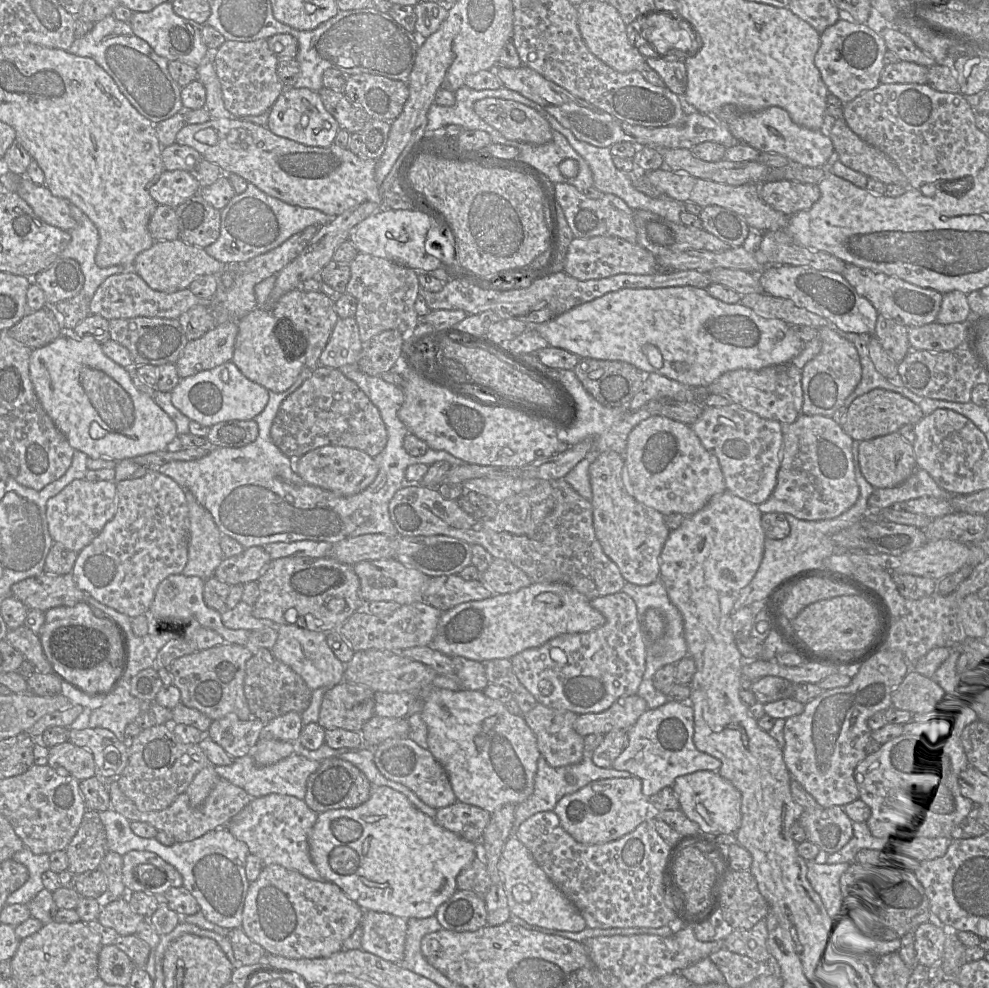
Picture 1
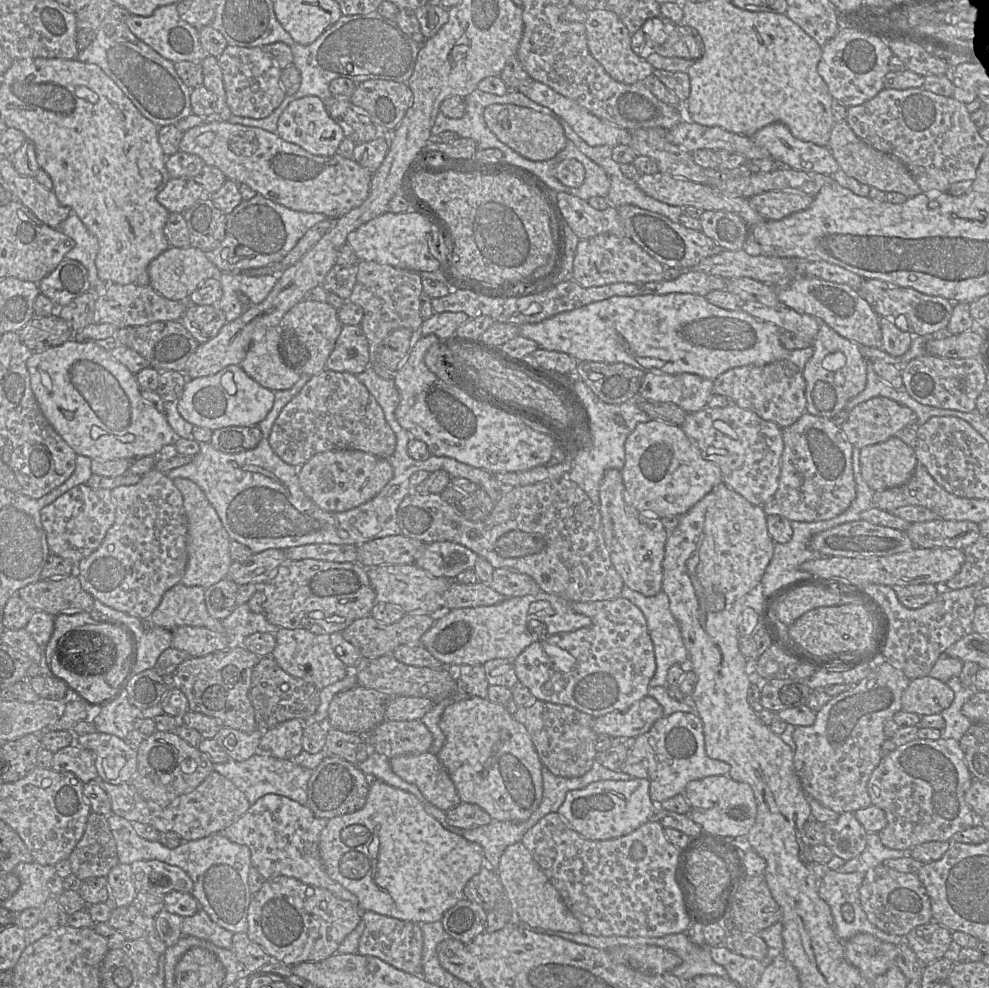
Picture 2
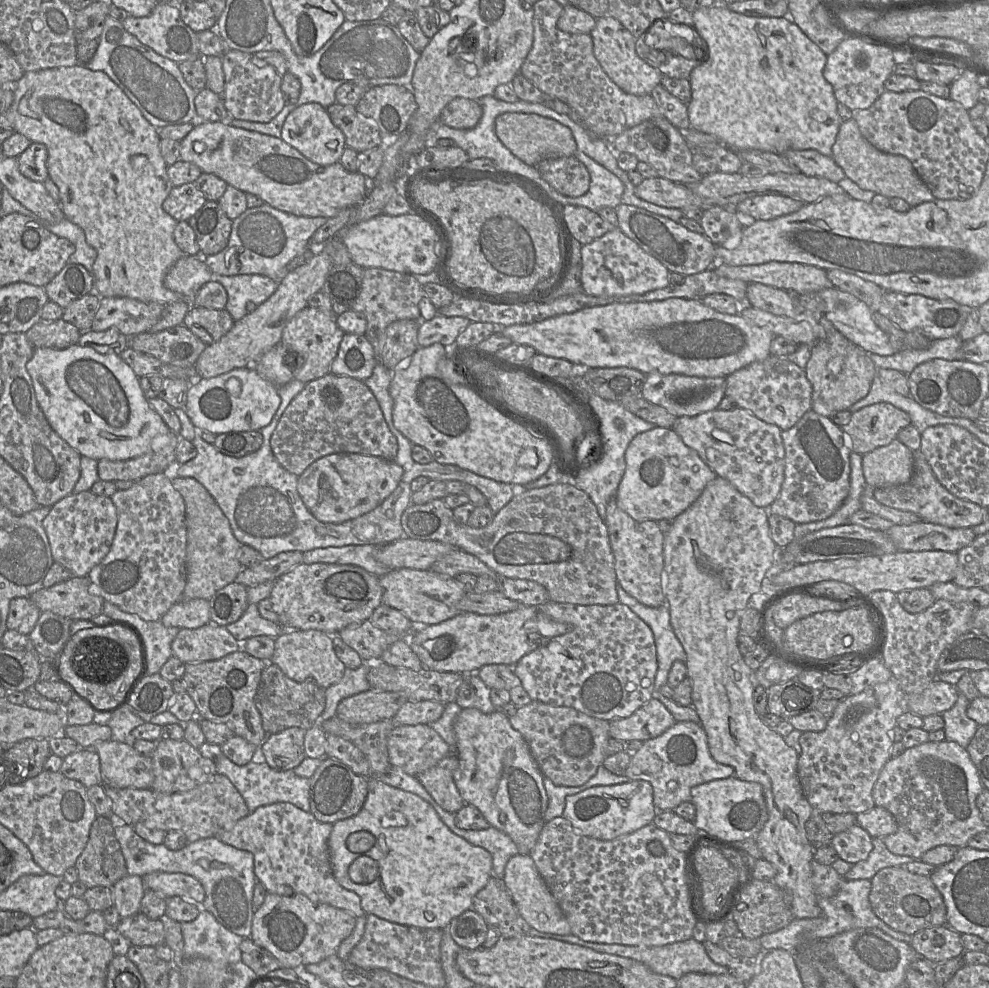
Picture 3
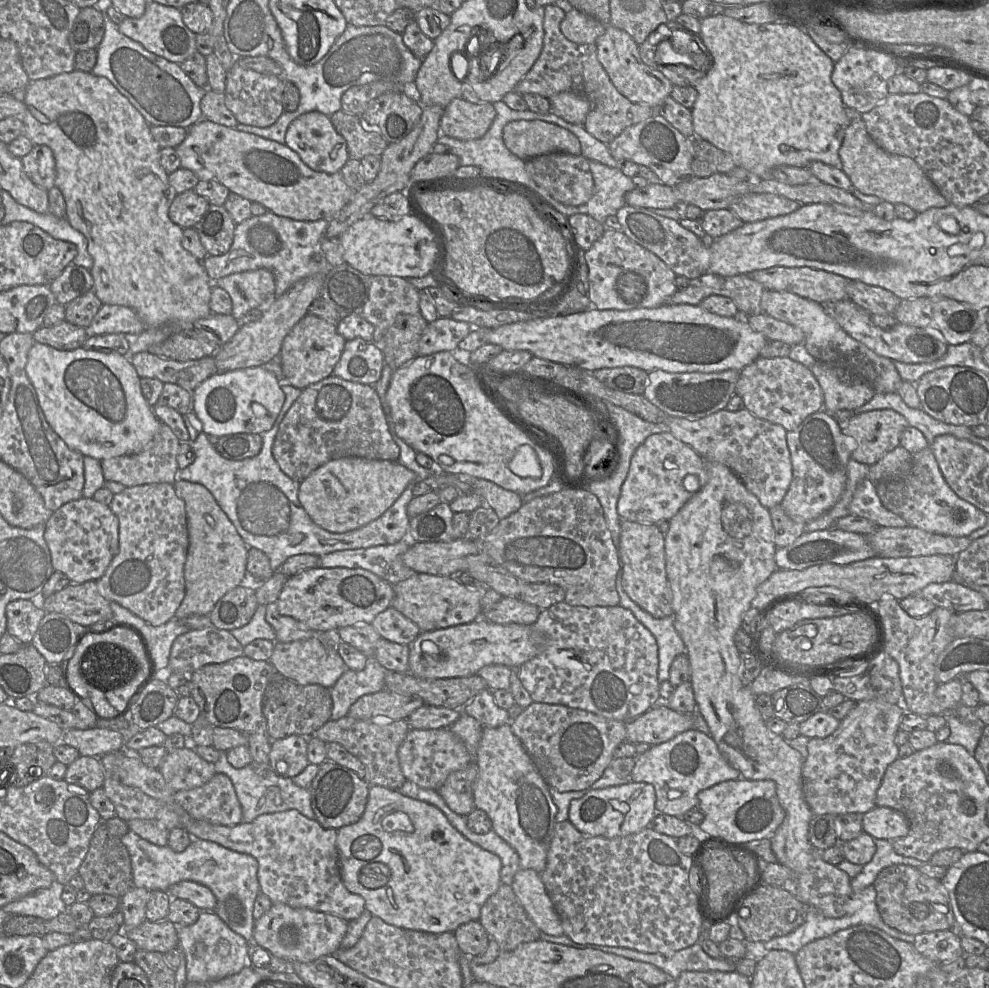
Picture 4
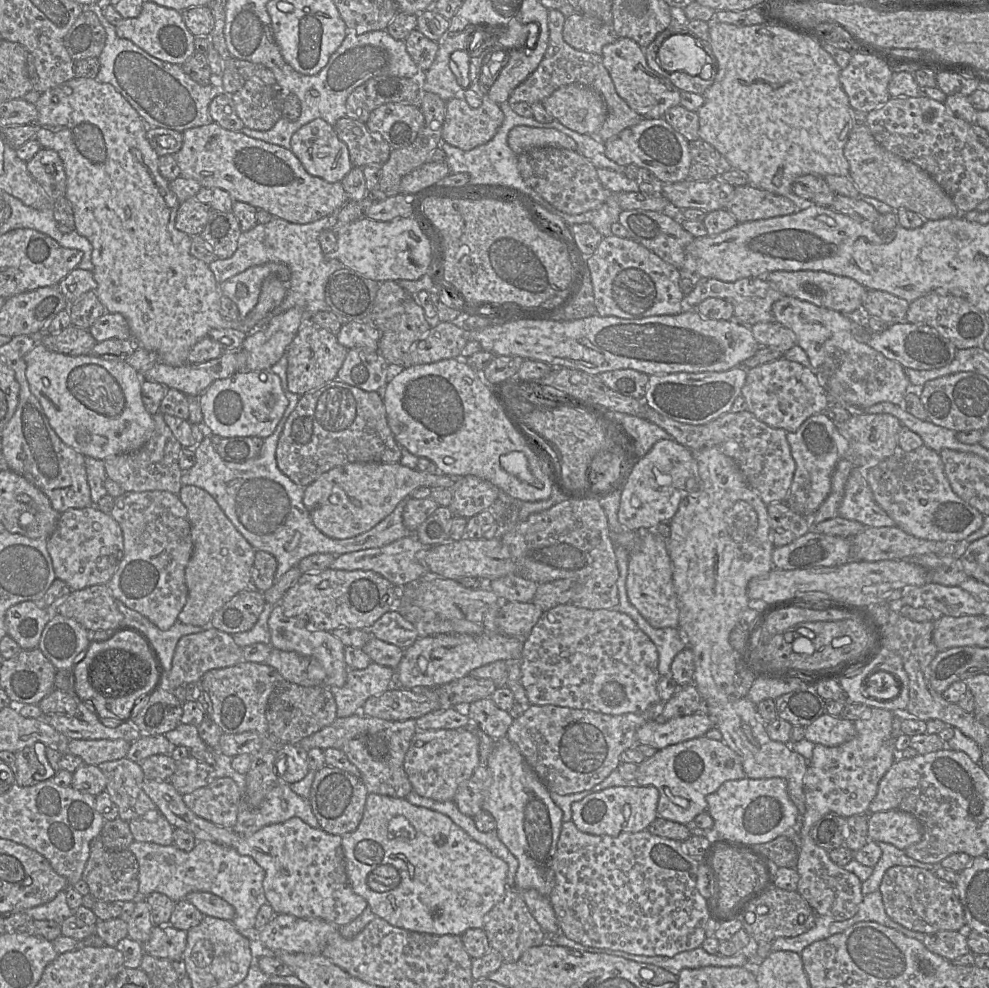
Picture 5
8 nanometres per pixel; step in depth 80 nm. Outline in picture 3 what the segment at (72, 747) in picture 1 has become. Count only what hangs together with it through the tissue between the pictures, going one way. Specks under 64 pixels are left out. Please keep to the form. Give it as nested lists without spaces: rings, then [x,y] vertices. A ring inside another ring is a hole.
[[[79,749],[63,758],[60,773],[81,782],[86,788],[102,785],[100,759],[95,751]]]

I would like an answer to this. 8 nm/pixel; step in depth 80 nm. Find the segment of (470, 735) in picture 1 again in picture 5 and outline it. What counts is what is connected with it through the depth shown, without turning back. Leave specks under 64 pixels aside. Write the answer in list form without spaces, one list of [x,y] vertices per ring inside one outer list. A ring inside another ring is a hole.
[[[507,736],[494,742],[487,767],[491,784],[482,810],[493,815],[500,840],[519,862],[514,889],[535,889],[549,898],[555,885],[554,857],[563,824],[562,810],[555,805],[550,791]]]

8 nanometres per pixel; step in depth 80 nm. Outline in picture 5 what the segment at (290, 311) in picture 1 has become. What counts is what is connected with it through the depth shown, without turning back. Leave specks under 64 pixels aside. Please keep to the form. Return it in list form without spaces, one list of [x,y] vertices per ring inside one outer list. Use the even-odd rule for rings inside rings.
[[[303,324],[286,350],[288,390],[302,396],[337,379],[347,352],[335,334],[314,324]]]

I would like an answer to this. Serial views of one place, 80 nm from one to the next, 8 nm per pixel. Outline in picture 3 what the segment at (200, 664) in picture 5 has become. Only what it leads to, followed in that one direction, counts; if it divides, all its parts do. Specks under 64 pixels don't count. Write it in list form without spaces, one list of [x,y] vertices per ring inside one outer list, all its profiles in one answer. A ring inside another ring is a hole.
[[[213,622],[195,629],[181,628],[172,642],[172,654],[185,664],[217,660],[241,649],[242,643],[225,626]]]

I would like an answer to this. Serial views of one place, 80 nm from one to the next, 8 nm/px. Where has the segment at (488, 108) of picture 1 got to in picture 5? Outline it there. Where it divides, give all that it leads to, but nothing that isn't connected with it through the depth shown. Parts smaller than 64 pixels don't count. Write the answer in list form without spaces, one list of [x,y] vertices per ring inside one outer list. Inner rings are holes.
[[[515,126],[509,131],[507,142],[516,155],[520,155],[533,148],[544,147],[577,150],[577,144],[572,138],[552,128]]]

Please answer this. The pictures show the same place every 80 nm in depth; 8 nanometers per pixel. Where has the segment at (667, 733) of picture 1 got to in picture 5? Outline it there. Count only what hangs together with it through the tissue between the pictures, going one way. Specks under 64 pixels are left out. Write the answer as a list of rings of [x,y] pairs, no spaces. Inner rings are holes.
[[[705,736],[667,746],[638,765],[635,783],[639,786],[654,786],[659,792],[658,817],[684,825],[692,824],[694,818],[707,811],[706,796],[714,793],[726,781],[746,778],[741,758],[722,740],[717,741]]]

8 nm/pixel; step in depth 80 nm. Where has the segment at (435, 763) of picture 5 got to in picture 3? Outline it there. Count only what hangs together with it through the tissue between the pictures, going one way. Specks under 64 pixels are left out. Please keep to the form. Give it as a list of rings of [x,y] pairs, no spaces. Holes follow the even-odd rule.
[[[427,724],[396,725],[388,736],[387,747],[391,765],[413,777],[437,765],[451,753],[450,746]]]

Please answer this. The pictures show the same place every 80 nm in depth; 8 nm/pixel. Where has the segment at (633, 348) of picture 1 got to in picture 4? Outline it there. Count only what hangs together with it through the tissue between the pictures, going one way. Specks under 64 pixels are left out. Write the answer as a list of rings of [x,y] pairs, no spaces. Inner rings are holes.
[[[592,302],[583,312],[534,318],[493,328],[488,337],[488,343],[499,345],[503,350],[526,350],[534,357],[587,371],[632,366],[646,372],[663,370],[669,373],[740,371],[760,357],[761,350],[768,342],[763,334],[750,327],[745,317],[722,317],[700,305],[664,304],[656,308],[599,310]]]

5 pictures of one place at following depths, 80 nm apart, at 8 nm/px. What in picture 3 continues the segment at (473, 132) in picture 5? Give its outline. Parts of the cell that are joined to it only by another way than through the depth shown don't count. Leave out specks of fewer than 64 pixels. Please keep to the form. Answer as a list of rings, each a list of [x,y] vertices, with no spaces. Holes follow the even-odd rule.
[[[454,98],[442,110],[439,121],[455,129],[474,128],[483,115],[478,102],[465,98]]]

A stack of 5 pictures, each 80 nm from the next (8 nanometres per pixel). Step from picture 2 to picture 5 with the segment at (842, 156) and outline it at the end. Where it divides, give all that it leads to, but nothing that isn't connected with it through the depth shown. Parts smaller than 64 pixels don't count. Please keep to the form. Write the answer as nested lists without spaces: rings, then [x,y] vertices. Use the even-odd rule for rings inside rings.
[[[855,125],[844,147],[849,162],[849,177],[861,194],[876,198],[894,210],[905,208],[918,213],[925,220],[939,220],[962,215],[950,196],[922,168],[881,146],[868,125]]]

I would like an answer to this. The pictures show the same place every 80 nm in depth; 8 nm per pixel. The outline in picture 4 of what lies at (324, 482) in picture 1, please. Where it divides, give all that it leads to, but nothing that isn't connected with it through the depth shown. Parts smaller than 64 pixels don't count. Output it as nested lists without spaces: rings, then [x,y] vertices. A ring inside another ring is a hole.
[[[343,457],[323,464],[302,480],[298,498],[315,524],[329,532],[344,533],[380,517],[409,484],[418,481],[415,472],[397,461]]]

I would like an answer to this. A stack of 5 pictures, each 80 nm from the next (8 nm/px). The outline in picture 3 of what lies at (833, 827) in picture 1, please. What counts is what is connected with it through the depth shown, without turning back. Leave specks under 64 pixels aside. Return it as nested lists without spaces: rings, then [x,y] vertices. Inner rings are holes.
[[[858,823],[835,834],[830,845],[841,859],[851,864],[867,859],[873,849],[872,837]]]

